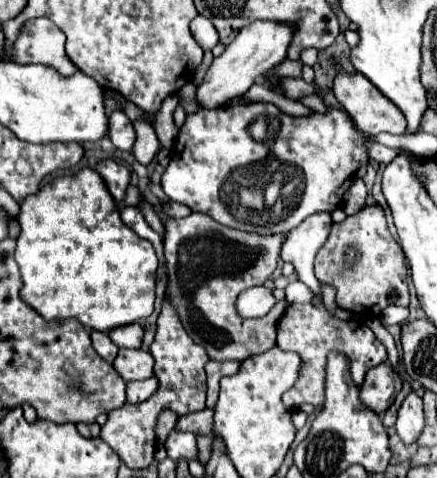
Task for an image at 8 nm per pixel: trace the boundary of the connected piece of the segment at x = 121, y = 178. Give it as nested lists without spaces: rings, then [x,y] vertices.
[[[102,160],[96,170],[102,174],[110,194],[114,196],[116,202],[122,202],[124,196],[126,196],[126,188],[130,184],[130,172],[126,166],[120,166],[116,164],[114,160]]]

